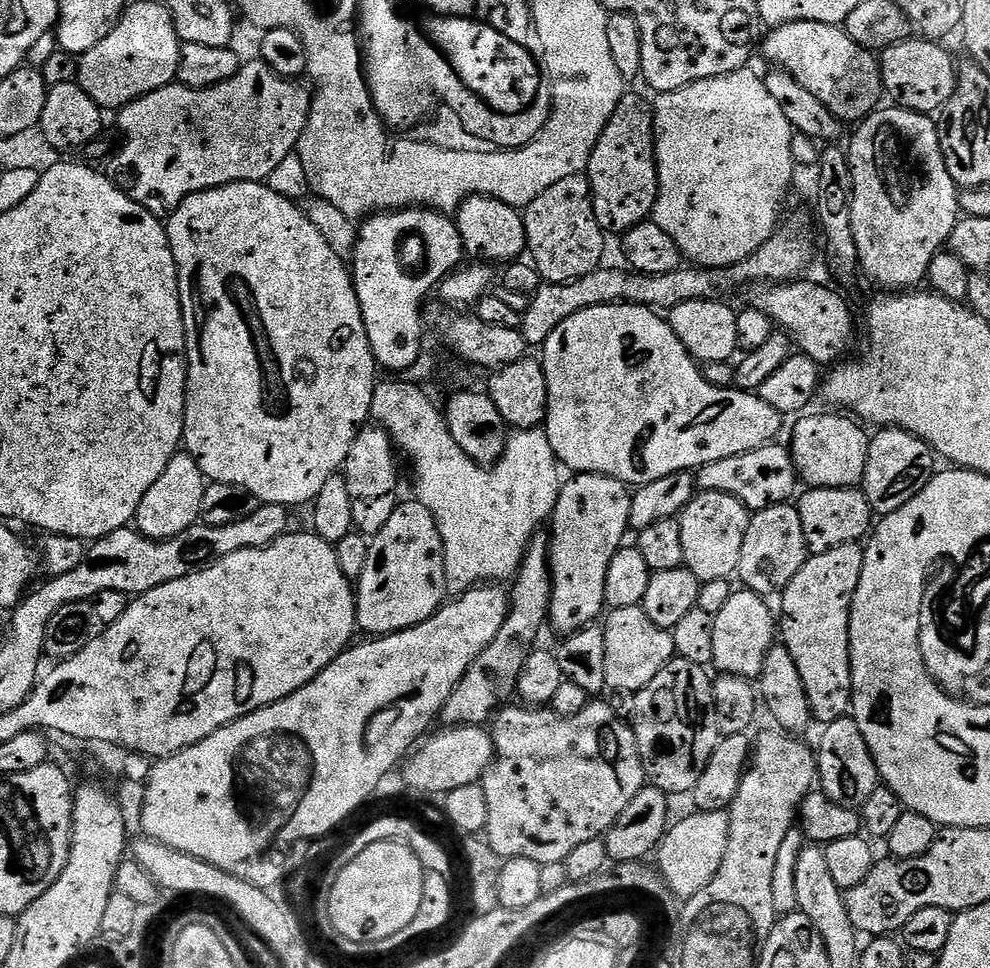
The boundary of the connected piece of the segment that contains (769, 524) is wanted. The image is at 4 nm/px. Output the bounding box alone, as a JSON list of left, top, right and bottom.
[738,503,809,598]

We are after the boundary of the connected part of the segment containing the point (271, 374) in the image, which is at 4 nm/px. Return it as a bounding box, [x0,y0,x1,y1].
[166,180,378,505]

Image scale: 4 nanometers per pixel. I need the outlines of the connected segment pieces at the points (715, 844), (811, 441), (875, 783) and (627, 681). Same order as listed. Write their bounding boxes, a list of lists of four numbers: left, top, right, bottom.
[[658,812,728,898],[790,411,869,488],[814,715,882,810],[602,607,676,694]]

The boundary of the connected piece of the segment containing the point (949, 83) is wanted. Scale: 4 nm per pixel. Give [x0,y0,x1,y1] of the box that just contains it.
[878,38,958,113]

